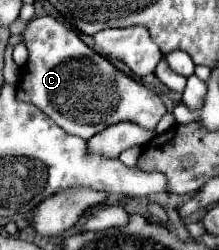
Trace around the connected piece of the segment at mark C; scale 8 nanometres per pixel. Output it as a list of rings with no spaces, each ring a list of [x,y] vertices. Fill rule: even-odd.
[[[37,17],[23,33],[29,59],[21,67],[17,99],[33,103],[49,115],[65,133],[91,139],[109,125],[131,121],[143,129],[155,129],[167,113],[161,97],[143,83],[119,71],[105,57],[87,47],[73,28],[53,17]]]

